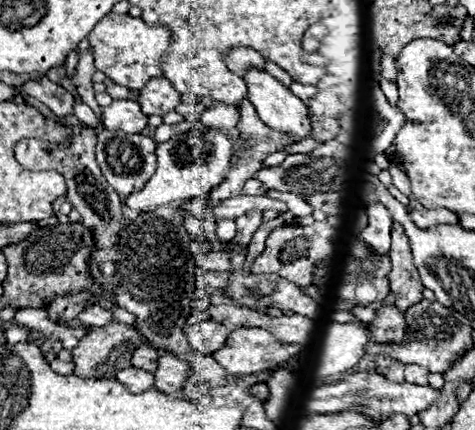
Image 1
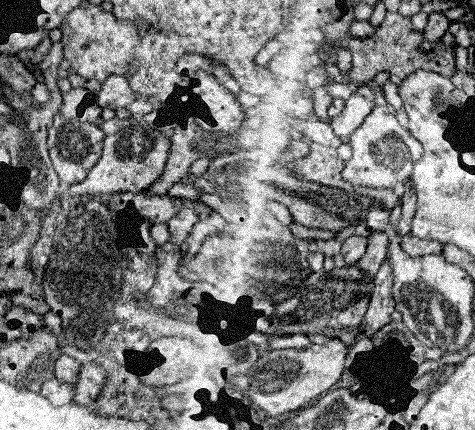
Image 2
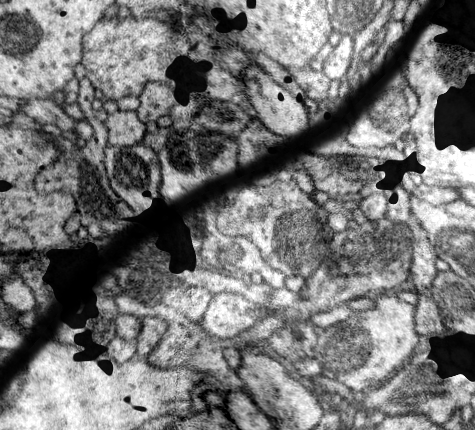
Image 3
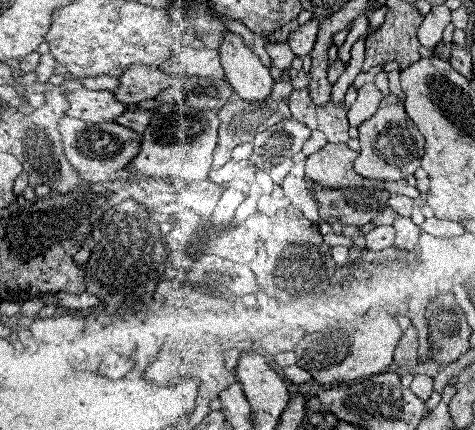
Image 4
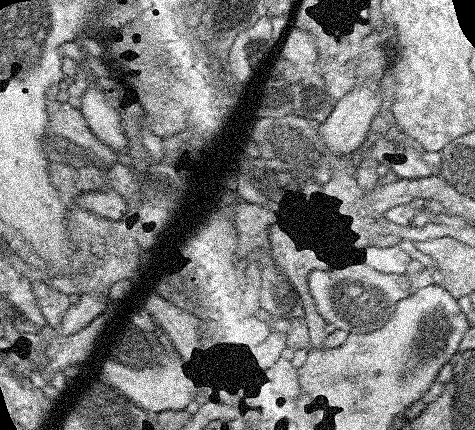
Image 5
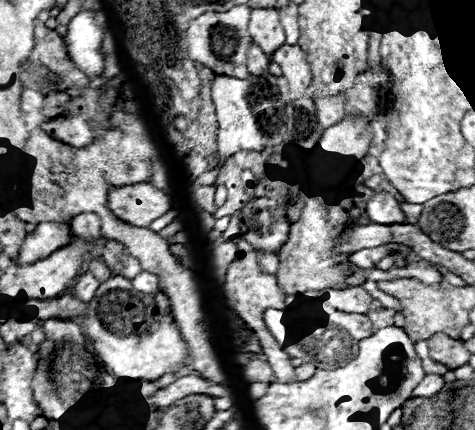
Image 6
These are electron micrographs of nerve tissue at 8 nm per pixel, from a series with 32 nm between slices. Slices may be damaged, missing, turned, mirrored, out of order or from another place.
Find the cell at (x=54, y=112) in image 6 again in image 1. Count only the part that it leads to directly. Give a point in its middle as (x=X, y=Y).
(x=146, y=358)

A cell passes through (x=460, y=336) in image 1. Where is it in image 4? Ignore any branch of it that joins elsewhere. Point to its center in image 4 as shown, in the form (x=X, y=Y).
(x=450, y=337)

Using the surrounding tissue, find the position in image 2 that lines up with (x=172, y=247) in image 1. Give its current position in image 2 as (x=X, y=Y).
(x=104, y=243)

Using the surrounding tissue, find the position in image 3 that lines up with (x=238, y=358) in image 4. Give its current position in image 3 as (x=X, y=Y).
(x=239, y=359)

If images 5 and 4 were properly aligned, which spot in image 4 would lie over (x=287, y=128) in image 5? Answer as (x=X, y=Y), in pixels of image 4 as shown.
(x=232, y=119)

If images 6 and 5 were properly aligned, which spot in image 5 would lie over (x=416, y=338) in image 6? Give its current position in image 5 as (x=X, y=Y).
(x=458, y=294)

